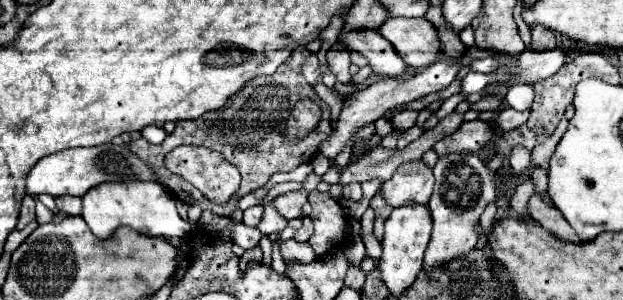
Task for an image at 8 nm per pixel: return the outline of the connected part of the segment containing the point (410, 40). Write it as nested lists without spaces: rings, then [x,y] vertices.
[[[392,17],[378,29],[378,33],[386,37],[406,65],[414,69],[426,69],[442,57],[438,31],[426,17]]]

